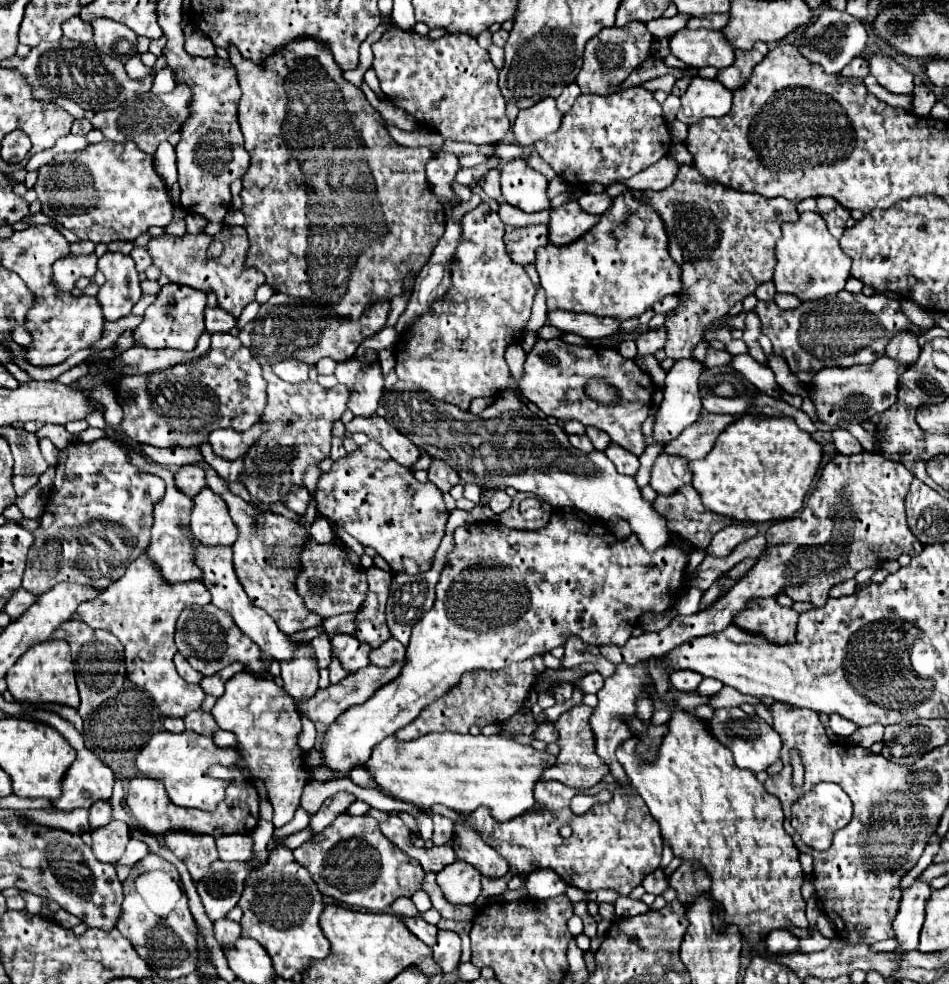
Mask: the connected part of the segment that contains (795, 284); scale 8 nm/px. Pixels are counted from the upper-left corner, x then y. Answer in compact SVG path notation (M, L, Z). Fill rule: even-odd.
M804 212L796 222L782 226L782 236L776 242L774 286L778 292L792 294L800 300L820 300L838 294L850 276L852 260L840 250L838 240L828 232L824 218L818 212Z

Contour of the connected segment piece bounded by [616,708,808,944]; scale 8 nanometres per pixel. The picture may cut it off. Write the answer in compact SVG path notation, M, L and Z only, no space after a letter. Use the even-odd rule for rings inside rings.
M682 708L672 710L674 714L668 722L668 734L664 736L658 760L654 764L648 764L640 758L634 760L638 738L626 740L616 752L620 764L626 770L628 782L638 790L650 808L650 814L660 824L662 838L672 848L674 856L696 862L708 872L712 880L710 898L714 902L714 914L718 914L720 908L724 914L722 924L738 926L740 934L750 944L760 942L772 930L786 930L790 926L808 928L804 914L806 902L800 894L804 872L798 862L798 848L782 826L784 814L780 802L776 802L776 798L764 790L764 786L756 780L756 774L750 770L740 770L734 764L732 752L710 736L706 724L700 718L684 712Z

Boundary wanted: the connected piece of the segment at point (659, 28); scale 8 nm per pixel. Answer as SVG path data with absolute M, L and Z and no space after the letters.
M676 14L674 18L656 18L652 22L648 22L648 30L652 36L658 36L658 38L670 38L672 34L676 34L678 30L686 28L688 20L692 16L686 16L686 14Z

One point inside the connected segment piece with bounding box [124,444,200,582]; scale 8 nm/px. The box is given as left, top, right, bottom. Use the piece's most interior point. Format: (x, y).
(172, 553)

